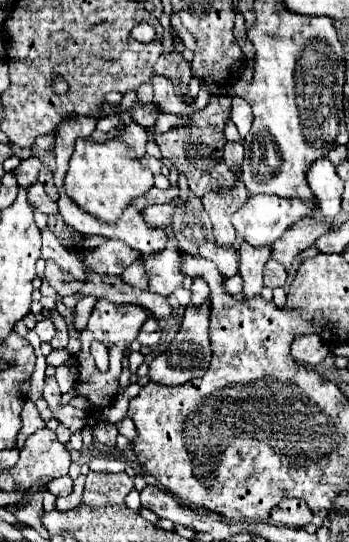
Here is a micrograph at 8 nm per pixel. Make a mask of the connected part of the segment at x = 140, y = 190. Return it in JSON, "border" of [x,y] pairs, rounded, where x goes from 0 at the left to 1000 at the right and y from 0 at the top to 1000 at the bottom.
{"border":[[[249,255],[221,258],[215,266],[181,347],[232,387],[244,387],[278,406],[324,413],[352,399],[358,384],[381,380],[387,365],[410,362],[438,347],[438,321],[398,303],[387,280],[352,269],[347,255],[324,255],[295,266],[272,266],[261,255]]]}

